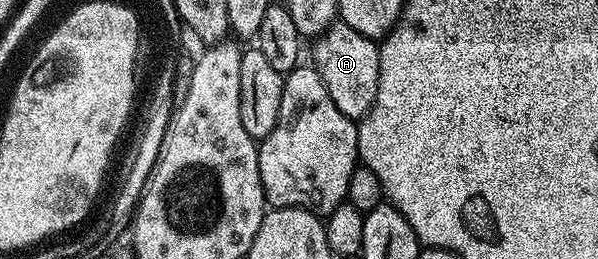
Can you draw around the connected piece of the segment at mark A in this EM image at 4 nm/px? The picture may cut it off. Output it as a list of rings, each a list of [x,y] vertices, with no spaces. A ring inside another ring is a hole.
[[[341,20],[332,22],[331,27],[318,38],[314,39],[313,46],[315,51],[312,52],[310,61],[315,67],[315,71],[321,76],[321,84],[325,84],[325,89],[329,91],[329,96],[345,116],[362,120],[371,110],[373,100],[377,96],[377,80],[379,79],[379,48],[376,39],[361,36],[349,24]]]

